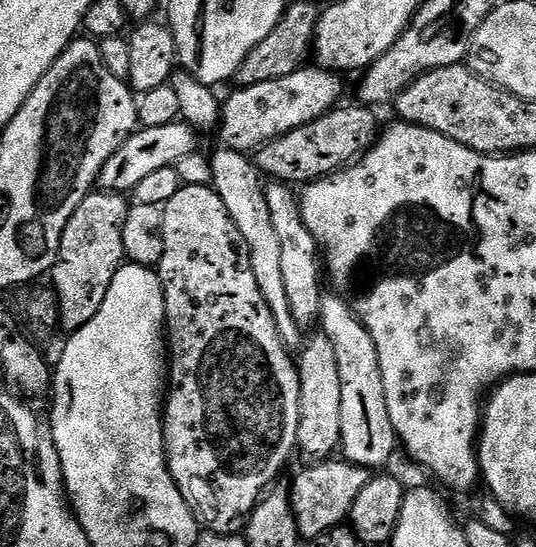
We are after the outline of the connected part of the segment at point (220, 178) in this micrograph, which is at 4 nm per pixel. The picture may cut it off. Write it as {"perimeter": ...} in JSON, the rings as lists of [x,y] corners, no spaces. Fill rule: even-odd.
{"perimeter":[[[218,147],[214,154],[209,154],[212,175],[212,188],[224,199],[224,207],[228,207],[228,215],[240,227],[240,235],[244,235],[244,243],[250,248],[252,269],[256,271],[256,281],[264,299],[268,303],[276,325],[287,349],[294,351],[303,344],[303,330],[298,325],[288,301],[288,291],[284,289],[284,270],[280,256],[280,235],[276,235],[276,226],[272,223],[272,214],[268,211],[266,185],[263,174],[257,164],[247,154]]]}

